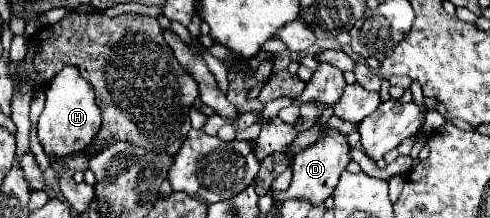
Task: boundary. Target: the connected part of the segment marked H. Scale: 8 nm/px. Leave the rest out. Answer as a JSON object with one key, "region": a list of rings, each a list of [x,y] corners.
{"region":[[[68,65],[58,71],[46,87],[46,105],[38,119],[38,141],[42,143],[44,151],[58,157],[74,155],[92,143],[92,139],[100,131],[100,125],[102,111],[96,105],[92,85],[80,75],[80,69]]]}

